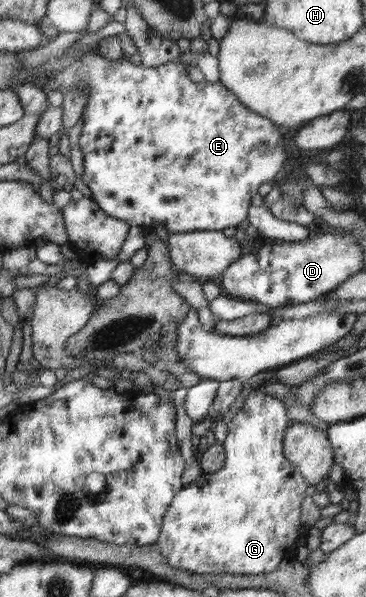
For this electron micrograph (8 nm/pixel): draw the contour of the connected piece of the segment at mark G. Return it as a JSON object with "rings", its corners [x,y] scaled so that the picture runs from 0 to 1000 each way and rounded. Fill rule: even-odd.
{"rings":[[[713,650],[686,657],[664,673],[658,688],[620,709],[626,725],[604,740],[615,757],[615,779],[598,789],[555,792],[555,799],[522,806],[514,816],[475,831],[475,841],[467,841],[443,876],[443,893],[421,910],[467,950],[549,963],[735,961],[749,960],[773,941],[773,933],[784,930],[779,916],[806,913],[801,889],[811,889],[811,883],[822,879],[817,849],[833,832],[842,804],[781,769],[779,750],[768,749],[779,719],[790,715],[787,687],[773,673],[754,663],[730,662]]]}

